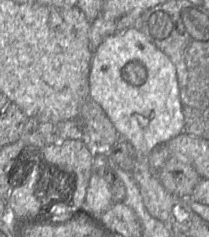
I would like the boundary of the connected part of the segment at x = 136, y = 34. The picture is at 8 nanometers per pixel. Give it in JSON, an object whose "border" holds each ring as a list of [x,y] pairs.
{"border":[[[130,28],[115,32],[106,37],[93,53],[89,73],[89,90],[90,98],[101,106],[121,139],[133,146],[135,167],[132,176],[136,183],[138,174],[156,175],[149,165],[151,151],[157,145],[166,144],[183,133],[185,125],[177,71],[170,58],[140,30]]]}

